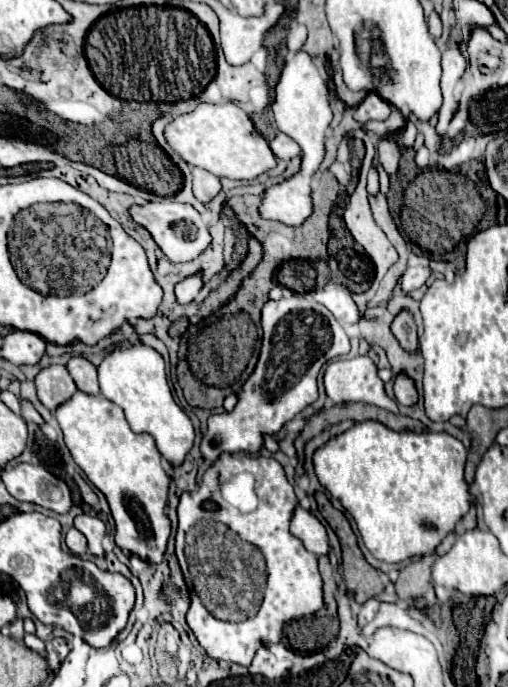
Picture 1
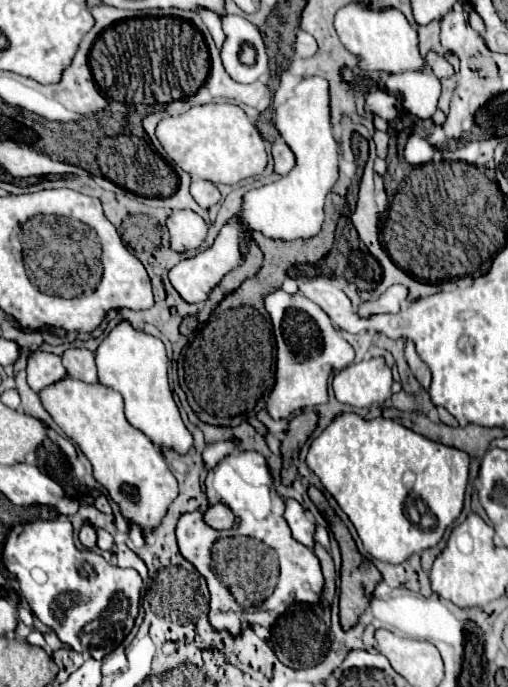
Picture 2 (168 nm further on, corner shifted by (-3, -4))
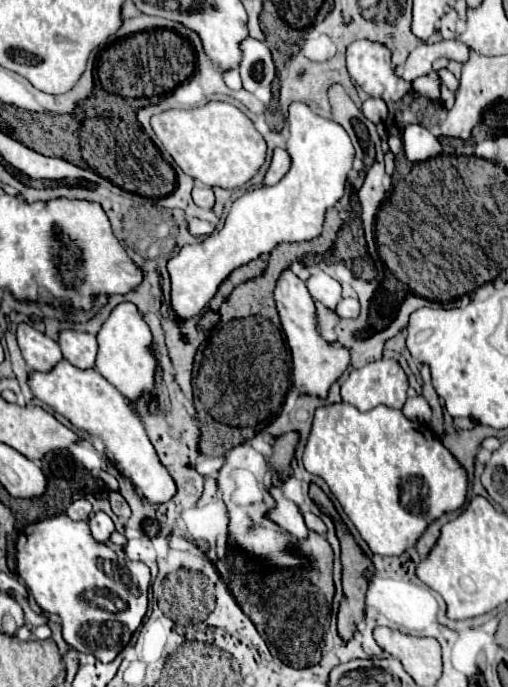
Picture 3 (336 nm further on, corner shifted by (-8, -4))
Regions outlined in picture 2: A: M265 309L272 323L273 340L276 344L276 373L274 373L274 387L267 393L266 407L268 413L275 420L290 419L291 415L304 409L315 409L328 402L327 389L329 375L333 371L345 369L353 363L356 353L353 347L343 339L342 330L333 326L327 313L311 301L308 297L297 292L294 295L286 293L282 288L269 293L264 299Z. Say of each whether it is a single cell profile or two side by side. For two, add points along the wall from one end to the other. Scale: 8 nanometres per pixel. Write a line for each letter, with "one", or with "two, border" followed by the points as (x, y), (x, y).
A: one

